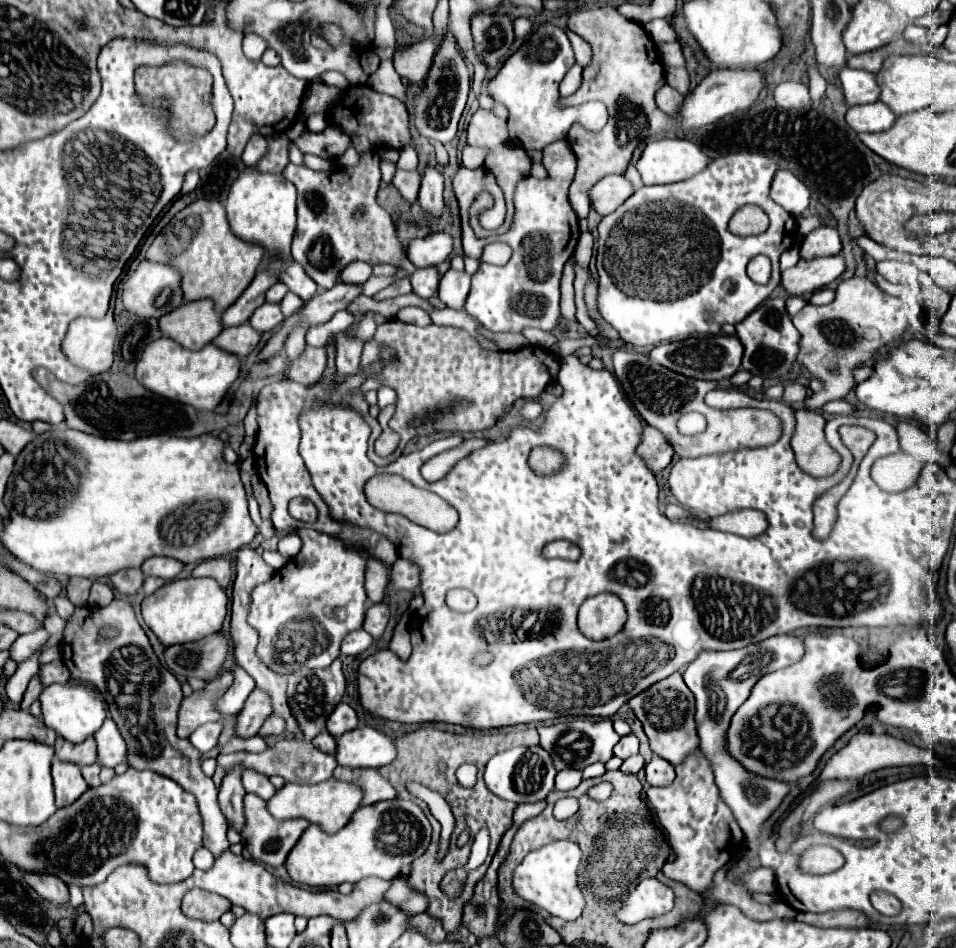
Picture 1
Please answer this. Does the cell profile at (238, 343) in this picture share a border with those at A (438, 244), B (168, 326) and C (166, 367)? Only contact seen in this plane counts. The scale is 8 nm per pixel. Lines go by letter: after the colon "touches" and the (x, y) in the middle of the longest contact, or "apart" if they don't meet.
A: apart
B: touches (217, 335)
C: touches (226, 351)

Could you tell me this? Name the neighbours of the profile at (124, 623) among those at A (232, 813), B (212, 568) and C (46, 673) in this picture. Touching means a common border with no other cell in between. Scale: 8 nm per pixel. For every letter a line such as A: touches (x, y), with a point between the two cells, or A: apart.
A: touches (220, 809)
B: apart
C: touches (67, 667)

